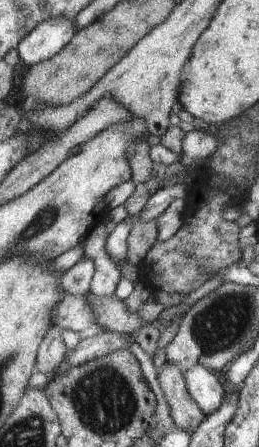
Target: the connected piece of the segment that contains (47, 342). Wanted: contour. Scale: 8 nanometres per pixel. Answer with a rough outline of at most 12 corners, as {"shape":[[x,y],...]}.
{"shape":[[51,326],[36,354],[37,372],[47,376],[64,361],[61,329]]}

